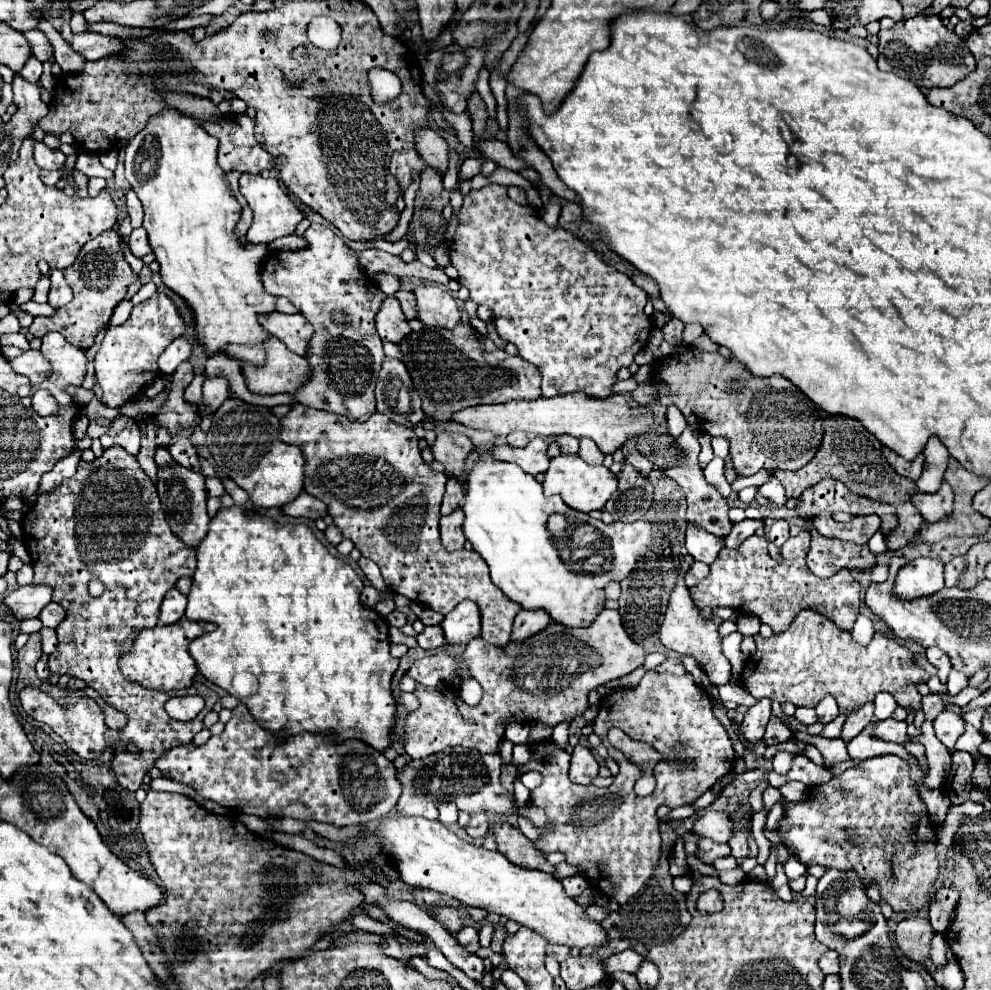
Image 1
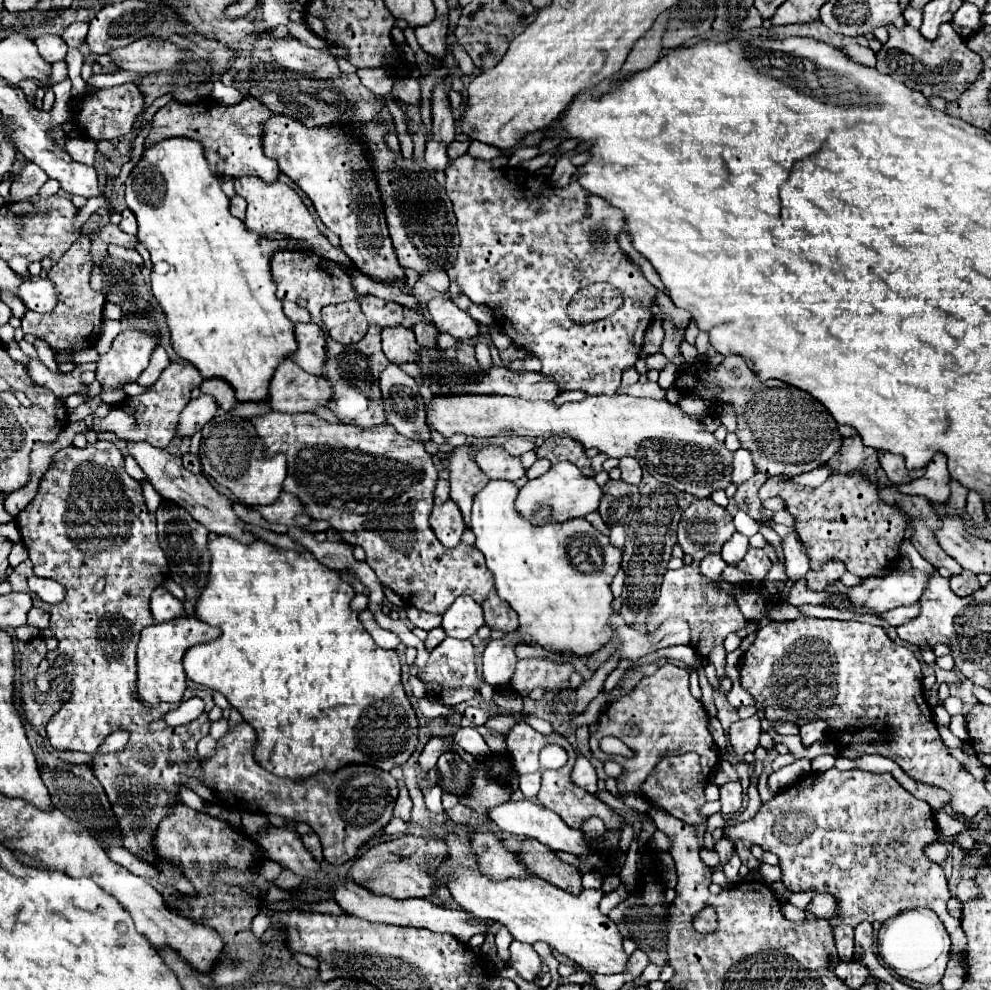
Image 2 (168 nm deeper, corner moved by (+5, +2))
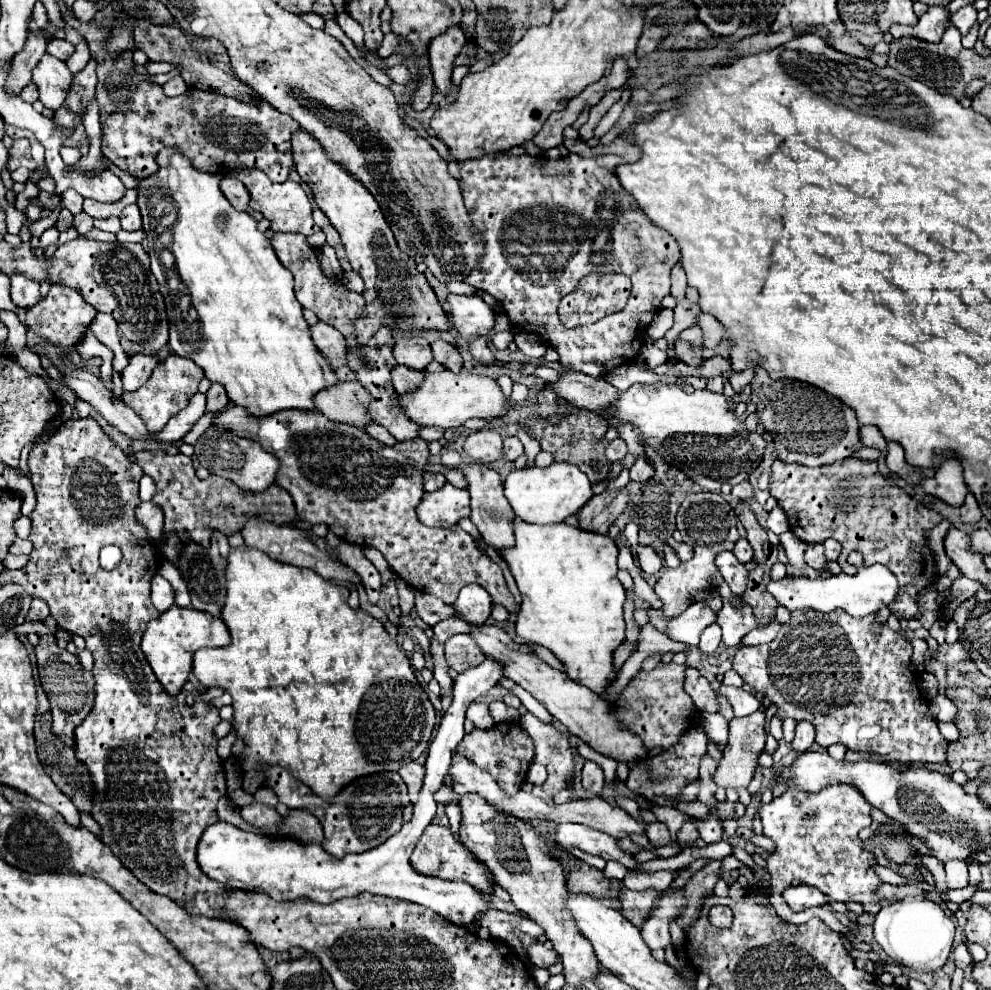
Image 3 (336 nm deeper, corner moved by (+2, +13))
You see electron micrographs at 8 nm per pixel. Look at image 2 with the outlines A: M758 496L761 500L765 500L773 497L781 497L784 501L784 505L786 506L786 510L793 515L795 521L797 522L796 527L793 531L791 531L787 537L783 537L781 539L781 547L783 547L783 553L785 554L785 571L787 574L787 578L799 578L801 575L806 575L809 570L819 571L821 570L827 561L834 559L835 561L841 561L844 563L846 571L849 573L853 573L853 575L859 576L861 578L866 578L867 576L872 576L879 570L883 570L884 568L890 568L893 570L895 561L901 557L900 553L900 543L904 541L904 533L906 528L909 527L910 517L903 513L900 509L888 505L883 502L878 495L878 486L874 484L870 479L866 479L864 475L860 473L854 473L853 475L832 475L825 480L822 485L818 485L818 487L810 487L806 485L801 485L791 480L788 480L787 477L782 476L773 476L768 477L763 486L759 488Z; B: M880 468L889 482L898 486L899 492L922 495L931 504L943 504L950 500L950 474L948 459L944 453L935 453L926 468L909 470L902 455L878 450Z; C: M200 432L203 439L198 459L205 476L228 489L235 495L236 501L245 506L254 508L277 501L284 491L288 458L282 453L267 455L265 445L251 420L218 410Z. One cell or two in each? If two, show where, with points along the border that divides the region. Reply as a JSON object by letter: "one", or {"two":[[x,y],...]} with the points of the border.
{"A":{"two":[[793,530],[804,547],[809,569]]},"B":{"two":[[925,469],[919,477],[897,485]]},"C":"one"}

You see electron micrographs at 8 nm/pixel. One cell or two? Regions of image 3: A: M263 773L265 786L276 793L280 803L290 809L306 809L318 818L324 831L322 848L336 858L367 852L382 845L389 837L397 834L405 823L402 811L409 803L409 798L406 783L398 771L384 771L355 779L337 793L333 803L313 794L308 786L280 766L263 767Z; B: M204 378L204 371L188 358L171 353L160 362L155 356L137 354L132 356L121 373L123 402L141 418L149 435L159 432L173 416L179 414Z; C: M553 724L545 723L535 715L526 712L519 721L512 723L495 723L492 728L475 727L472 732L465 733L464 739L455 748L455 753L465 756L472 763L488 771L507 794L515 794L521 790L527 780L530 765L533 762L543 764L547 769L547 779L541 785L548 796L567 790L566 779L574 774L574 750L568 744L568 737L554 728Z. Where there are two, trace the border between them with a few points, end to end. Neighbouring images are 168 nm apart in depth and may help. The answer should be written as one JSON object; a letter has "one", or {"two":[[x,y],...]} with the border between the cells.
{"A":"one","B":{"two":[[159,361],[141,386],[135,390],[124,392]]},"C":{"two":[[519,721],[519,725],[534,744],[533,761]]}}

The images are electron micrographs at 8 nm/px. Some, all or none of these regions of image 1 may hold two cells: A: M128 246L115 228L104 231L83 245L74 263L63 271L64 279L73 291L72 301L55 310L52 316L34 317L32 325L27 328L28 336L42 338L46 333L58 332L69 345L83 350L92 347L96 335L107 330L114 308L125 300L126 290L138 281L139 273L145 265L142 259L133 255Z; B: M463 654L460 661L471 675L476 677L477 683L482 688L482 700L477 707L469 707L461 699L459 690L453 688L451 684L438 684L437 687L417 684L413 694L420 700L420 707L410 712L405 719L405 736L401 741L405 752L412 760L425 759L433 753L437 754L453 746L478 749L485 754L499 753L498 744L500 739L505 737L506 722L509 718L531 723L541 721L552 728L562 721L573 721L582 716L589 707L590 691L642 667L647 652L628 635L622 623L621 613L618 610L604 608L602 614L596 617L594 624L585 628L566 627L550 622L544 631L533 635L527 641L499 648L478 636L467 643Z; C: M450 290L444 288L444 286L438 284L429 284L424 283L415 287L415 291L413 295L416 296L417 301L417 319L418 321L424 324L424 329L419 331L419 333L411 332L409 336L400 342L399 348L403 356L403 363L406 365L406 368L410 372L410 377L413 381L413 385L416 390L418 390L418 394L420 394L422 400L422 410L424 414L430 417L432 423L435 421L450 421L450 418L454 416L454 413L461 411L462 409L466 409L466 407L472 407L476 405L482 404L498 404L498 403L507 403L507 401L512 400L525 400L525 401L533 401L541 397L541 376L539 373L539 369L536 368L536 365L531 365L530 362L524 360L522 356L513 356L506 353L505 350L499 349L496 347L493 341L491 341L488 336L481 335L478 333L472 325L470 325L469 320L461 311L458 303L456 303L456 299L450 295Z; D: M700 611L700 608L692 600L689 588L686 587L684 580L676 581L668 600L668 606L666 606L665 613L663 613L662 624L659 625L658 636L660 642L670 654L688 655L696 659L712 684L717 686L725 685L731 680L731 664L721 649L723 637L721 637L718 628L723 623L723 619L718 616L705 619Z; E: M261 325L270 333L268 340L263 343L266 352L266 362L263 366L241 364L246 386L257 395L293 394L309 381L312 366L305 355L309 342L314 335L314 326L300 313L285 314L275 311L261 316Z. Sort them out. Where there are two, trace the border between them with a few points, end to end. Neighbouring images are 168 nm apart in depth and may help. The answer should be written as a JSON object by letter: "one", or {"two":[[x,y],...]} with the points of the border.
{"A":{"two":[[122,239],[119,246],[123,257],[138,275]]},"B":"one","C":{"two":[[465,316],[453,329],[434,326],[424,327]]},"D":"one","E":{"two":[[270,336],[274,335],[290,351],[304,357]]}}

